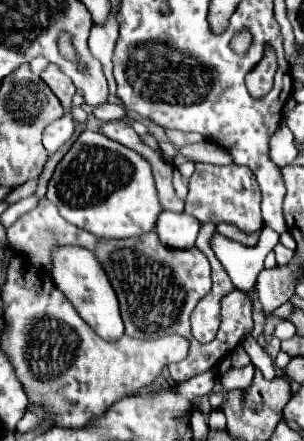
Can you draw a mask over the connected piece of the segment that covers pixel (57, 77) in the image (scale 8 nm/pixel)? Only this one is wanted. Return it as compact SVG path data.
M48 65L42 73L40 73L42 81L52 89L52 93L60 99L62 107L68 111L72 107L72 95L76 91L74 83L56 67L56 65Z

